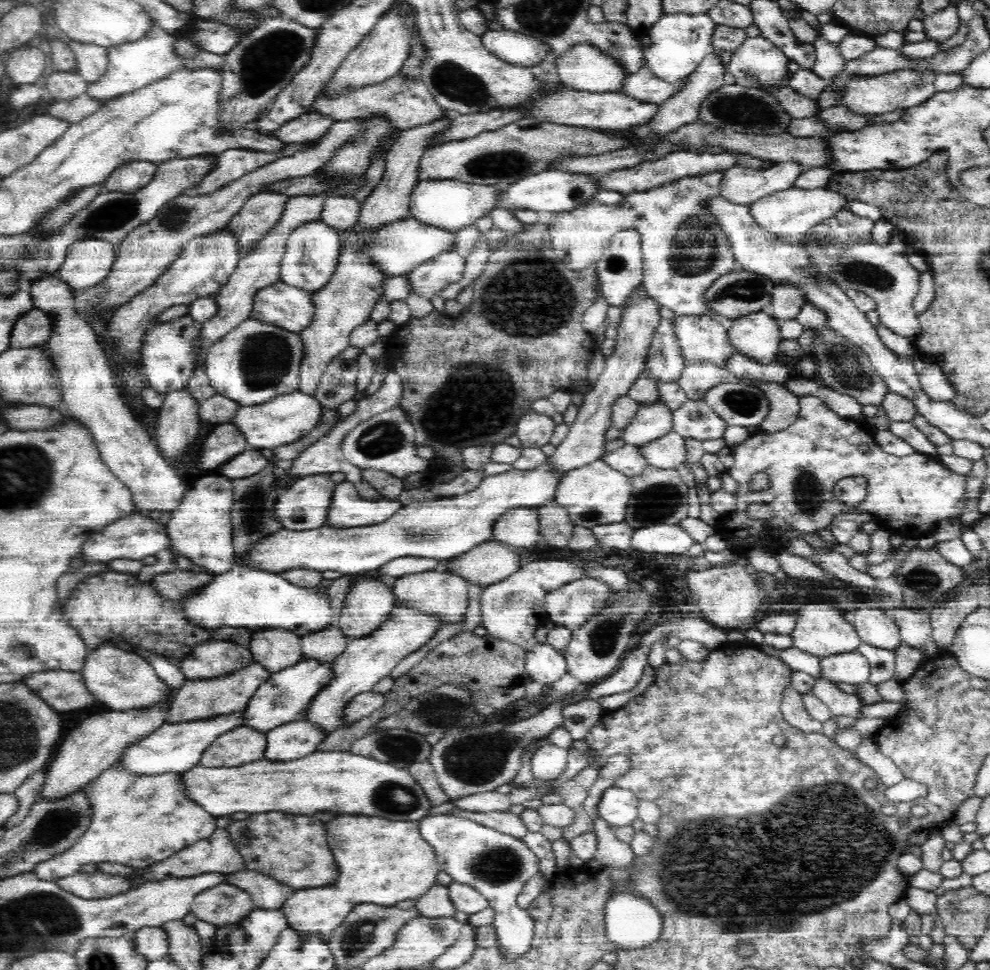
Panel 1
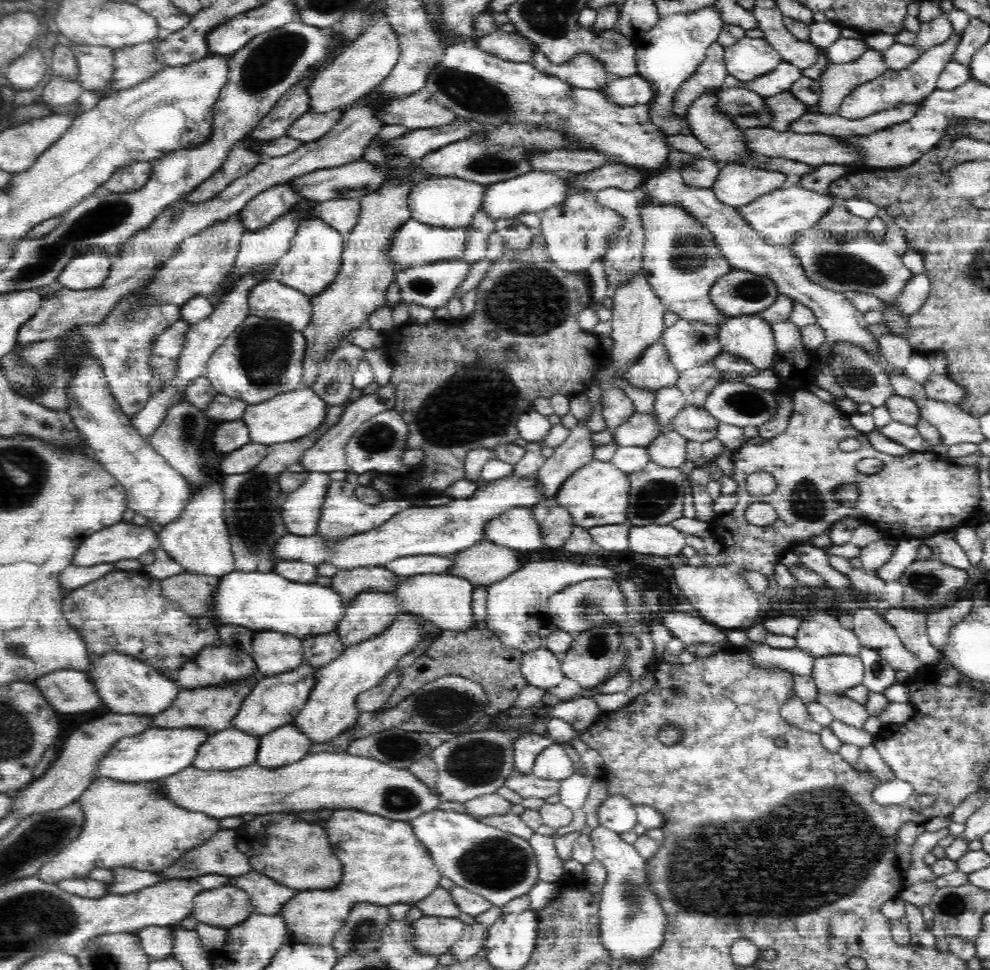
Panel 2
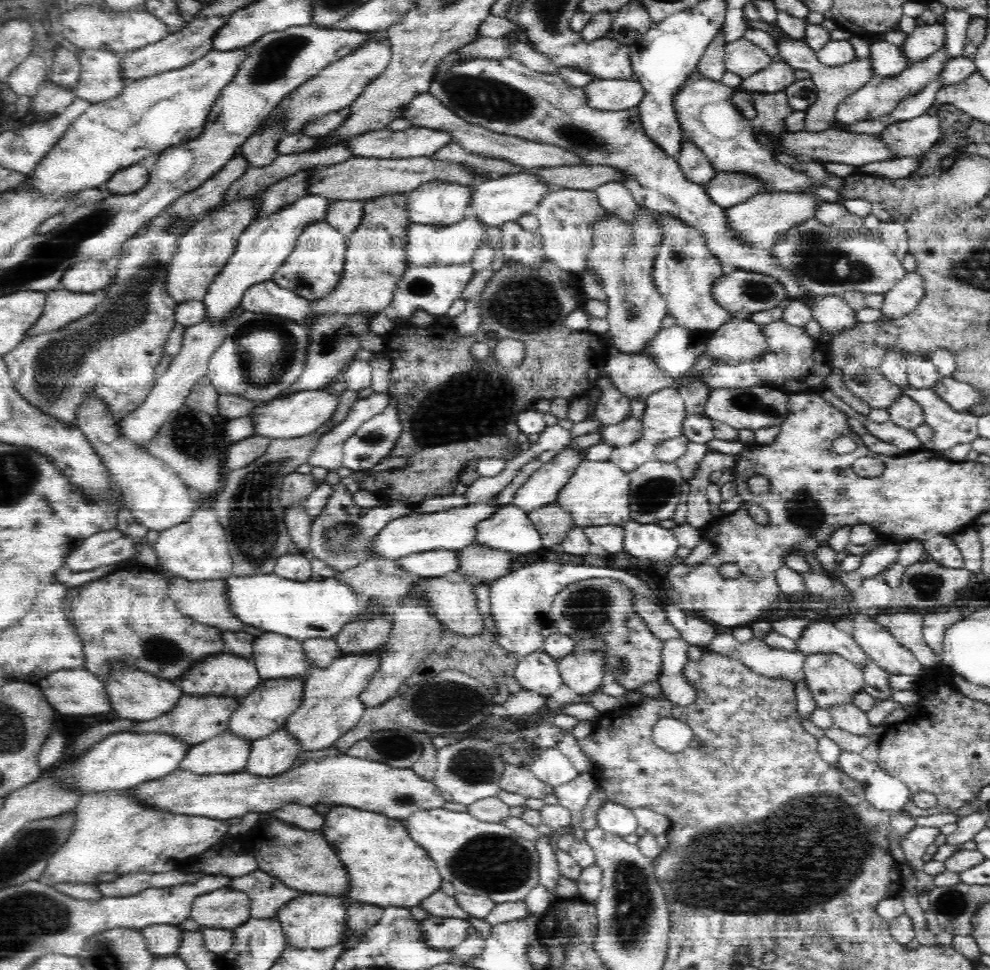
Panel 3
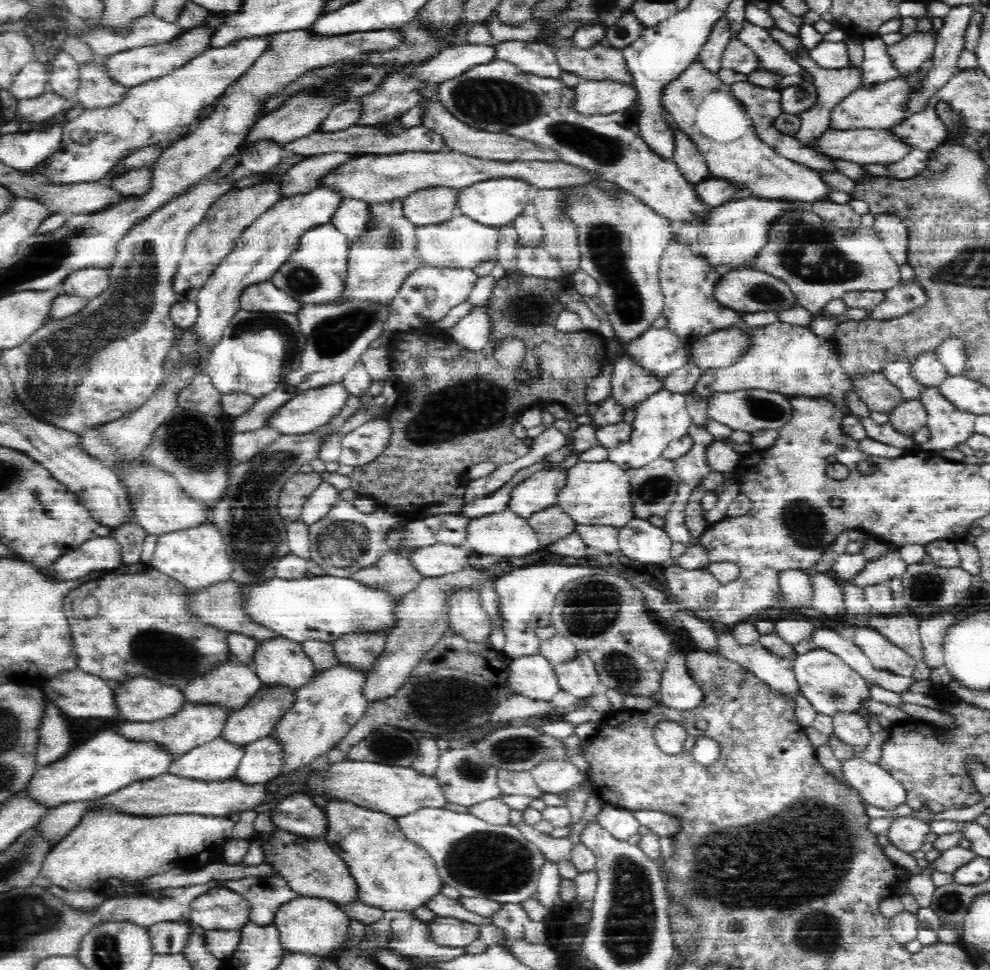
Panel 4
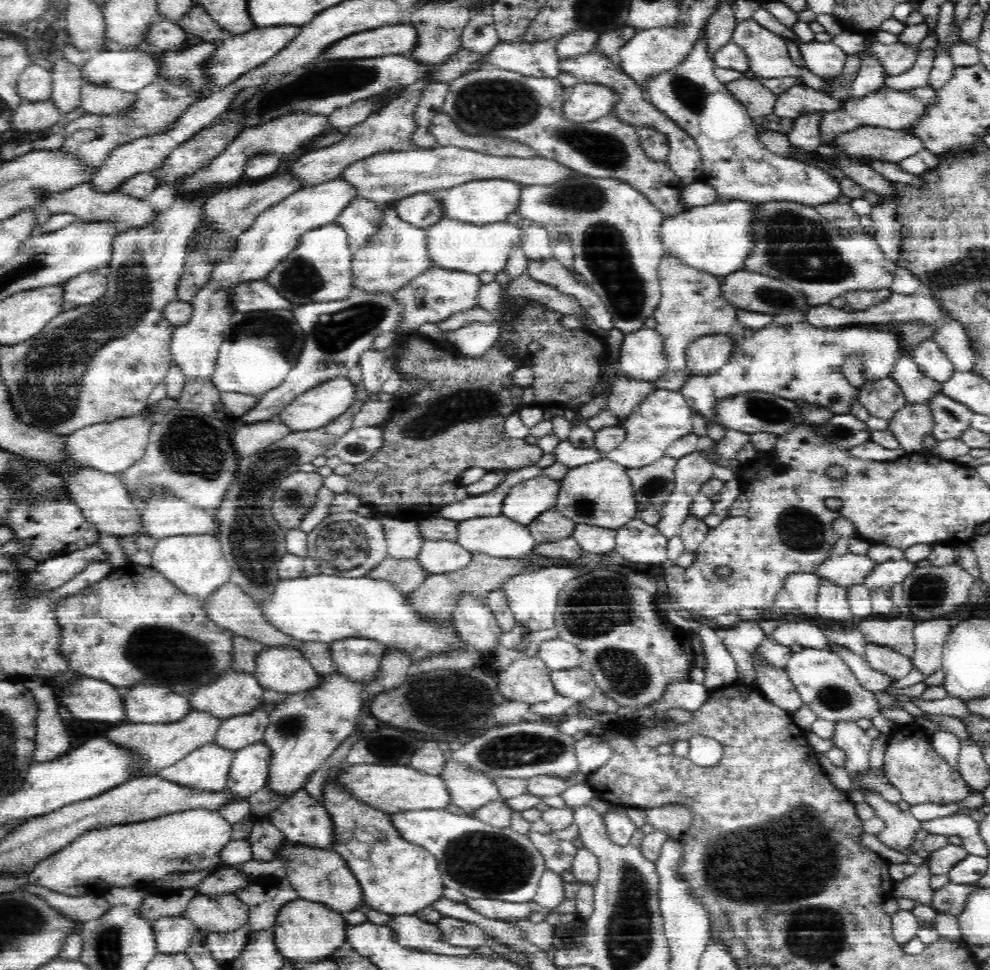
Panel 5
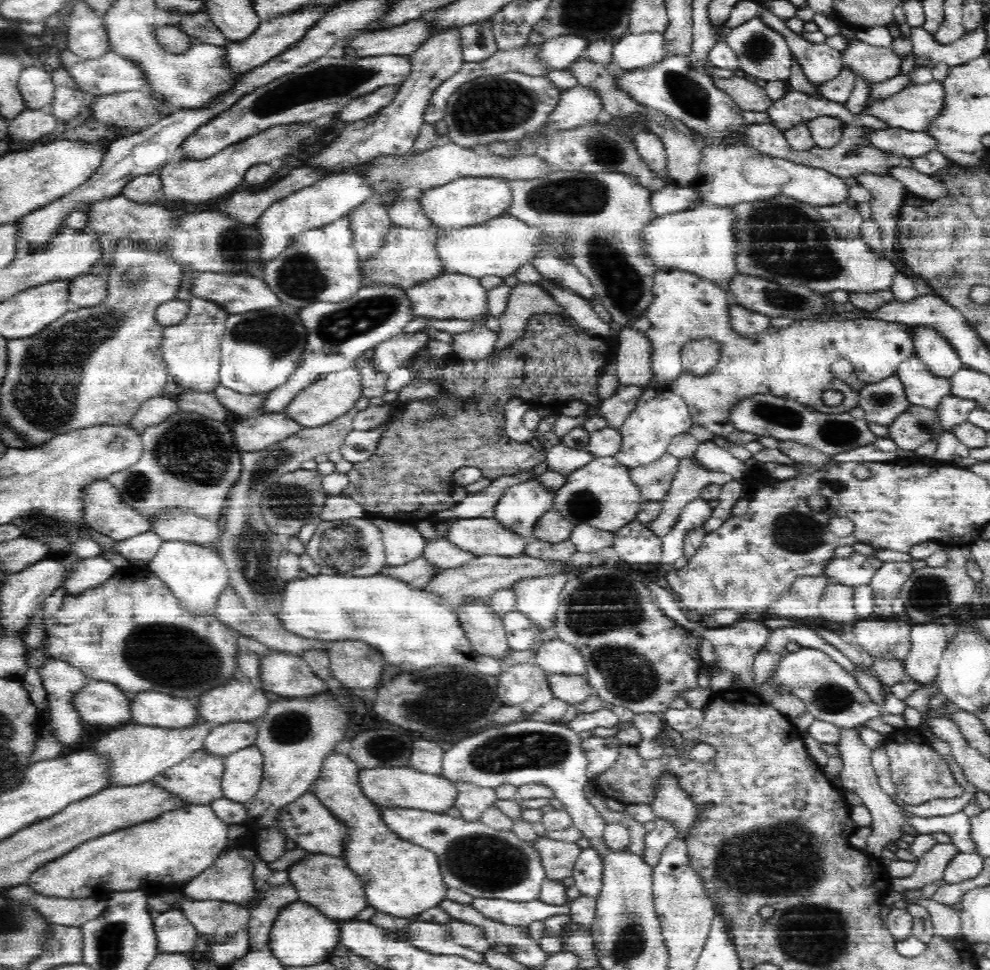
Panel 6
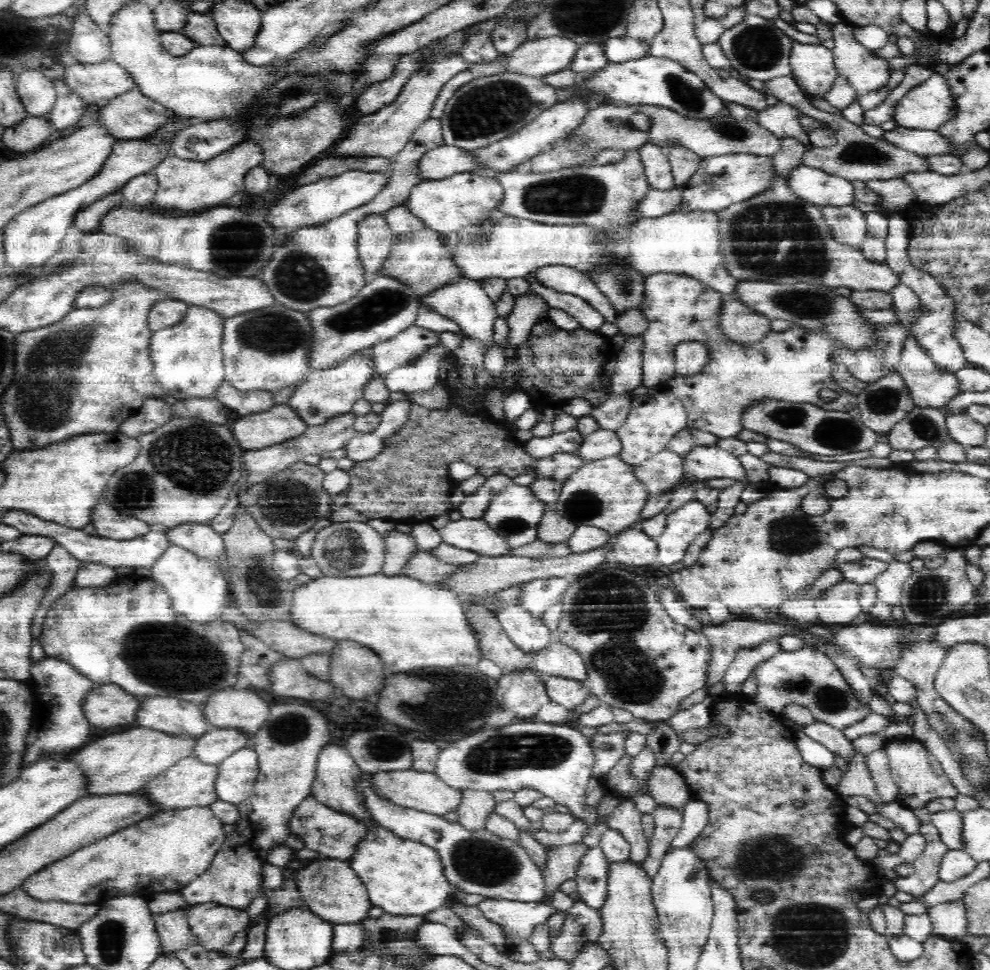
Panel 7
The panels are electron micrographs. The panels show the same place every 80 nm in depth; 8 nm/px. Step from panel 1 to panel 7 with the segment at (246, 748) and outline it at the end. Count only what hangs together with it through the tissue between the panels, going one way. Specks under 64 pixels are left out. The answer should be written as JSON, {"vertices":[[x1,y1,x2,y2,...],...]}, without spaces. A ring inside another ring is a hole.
{"vertices":[[191,755,154,776,142,790,145,790,149,796,153,796,153,800,158,802,158,806,161,806,161,811,209,806,218,798,216,786,218,771,219,765,200,761,198,757]]}

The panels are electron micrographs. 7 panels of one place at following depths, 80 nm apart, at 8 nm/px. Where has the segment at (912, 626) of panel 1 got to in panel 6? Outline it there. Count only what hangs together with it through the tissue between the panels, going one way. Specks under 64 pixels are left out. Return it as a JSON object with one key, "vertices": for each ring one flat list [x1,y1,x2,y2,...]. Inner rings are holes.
{"vertices":[[862,618,849,631,857,638,860,648,872,658,903,660,911,644,913,624,901,619]]}

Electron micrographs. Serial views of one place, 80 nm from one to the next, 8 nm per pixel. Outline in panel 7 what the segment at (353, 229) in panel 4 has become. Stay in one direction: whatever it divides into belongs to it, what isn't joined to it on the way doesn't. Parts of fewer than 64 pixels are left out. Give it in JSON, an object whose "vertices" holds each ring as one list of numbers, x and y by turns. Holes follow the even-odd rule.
{"vertices":[[370,214,358,224,357,249,366,272,381,274,381,265,395,241,383,214]]}

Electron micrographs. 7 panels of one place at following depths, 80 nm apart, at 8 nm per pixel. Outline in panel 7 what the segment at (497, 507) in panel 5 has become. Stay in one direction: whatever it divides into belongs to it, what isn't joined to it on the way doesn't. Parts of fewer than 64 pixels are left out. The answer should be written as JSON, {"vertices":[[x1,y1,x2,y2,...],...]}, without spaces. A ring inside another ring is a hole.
{"vertices":[[492,475,485,477,484,484,473,493,467,493,458,511,464,518,482,518,490,501,506,486,513,483,508,475]]}

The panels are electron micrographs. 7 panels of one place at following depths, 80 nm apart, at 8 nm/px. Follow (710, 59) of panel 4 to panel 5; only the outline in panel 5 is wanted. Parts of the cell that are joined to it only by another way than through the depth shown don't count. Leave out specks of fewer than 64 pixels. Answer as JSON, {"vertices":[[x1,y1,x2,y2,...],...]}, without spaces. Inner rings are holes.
{"vertices":[[724,1,714,9,713,15,708,17,704,35,706,35,706,50,709,58,714,59,714,54,731,41,738,24,734,19,732,5,732,1]]}

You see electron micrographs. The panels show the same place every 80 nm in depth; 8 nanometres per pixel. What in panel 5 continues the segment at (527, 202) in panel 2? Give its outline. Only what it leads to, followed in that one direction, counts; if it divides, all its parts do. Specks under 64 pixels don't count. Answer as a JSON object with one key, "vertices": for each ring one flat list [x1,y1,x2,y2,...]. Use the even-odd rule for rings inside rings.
{"vertices":[[504,179,468,181,440,192,441,218,462,220,472,224,502,223,516,218,522,198,522,184]]}

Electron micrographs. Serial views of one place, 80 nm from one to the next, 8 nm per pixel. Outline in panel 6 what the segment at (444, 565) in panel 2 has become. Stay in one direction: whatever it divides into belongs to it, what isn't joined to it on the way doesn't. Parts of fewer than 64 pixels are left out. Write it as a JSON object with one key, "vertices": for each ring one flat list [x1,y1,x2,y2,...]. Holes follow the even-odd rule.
{"vertices":[[445,538,426,543,423,555,428,559,430,565,434,565,440,570,462,566,476,556,474,553,458,548]]}

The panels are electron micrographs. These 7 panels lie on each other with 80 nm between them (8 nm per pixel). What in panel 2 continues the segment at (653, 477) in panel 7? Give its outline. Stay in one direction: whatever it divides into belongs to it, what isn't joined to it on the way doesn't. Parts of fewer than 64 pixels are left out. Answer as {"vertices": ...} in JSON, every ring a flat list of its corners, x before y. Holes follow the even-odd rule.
{"vertices":[[650,462,642,470,628,475,631,489,627,520,631,525,670,525,673,520,682,517,684,500,689,494,684,473,678,467,662,467]]}

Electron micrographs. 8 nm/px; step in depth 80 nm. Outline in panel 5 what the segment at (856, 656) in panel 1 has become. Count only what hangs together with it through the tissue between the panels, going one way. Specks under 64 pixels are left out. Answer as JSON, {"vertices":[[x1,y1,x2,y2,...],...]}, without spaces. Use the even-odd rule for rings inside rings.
{"vertices":[[802,647,800,652,793,653,786,662,785,673,787,678,792,681,803,703,810,707,810,710,817,715,817,718,834,721,835,723,840,720,856,720,866,724,874,716,881,714,881,704,876,700,874,692,862,685,851,671,851,668,844,662,844,659,834,652,822,648]]}

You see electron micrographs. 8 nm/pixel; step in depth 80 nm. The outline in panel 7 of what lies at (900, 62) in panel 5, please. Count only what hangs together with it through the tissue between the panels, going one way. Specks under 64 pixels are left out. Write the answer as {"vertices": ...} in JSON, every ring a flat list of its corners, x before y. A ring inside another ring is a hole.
{"vertices":[[838,22,831,25,831,39,834,40,834,46,831,50,836,63,838,76,845,78,856,91,858,96,870,94,874,90,883,88,890,78,890,69,888,69,888,59,874,55,874,49,866,48,854,38,854,28,846,25,844,22]]}

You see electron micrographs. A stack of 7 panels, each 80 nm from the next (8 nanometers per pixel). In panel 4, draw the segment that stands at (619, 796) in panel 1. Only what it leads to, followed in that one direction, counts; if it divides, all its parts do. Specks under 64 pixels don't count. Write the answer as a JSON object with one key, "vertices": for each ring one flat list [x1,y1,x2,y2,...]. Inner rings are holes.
{"vertices":[[606,804,598,814,597,822,610,835,618,840,628,841,631,836,639,834,639,822,629,809]]}

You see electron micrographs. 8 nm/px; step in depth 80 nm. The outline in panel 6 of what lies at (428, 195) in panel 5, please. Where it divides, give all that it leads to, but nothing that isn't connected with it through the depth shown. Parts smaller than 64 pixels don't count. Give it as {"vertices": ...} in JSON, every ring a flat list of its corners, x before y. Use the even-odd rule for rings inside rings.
{"vertices":[[408,194,396,200,388,208,388,214,392,224,401,225,404,228,416,228,424,230,432,226,432,221,421,211,419,197]]}

